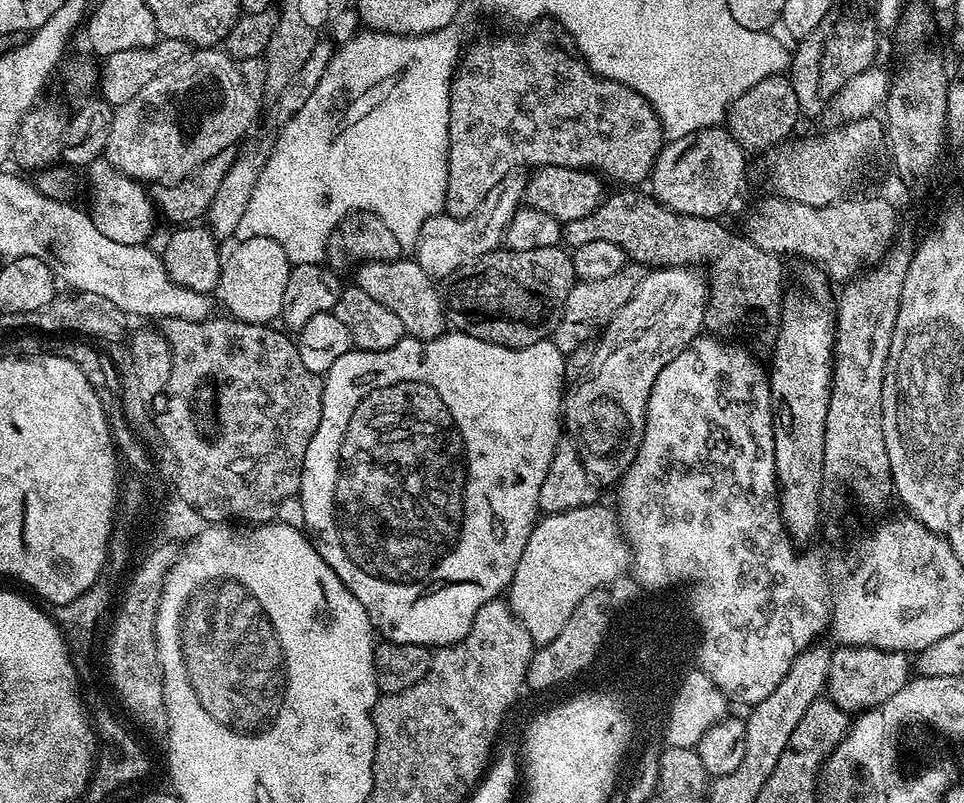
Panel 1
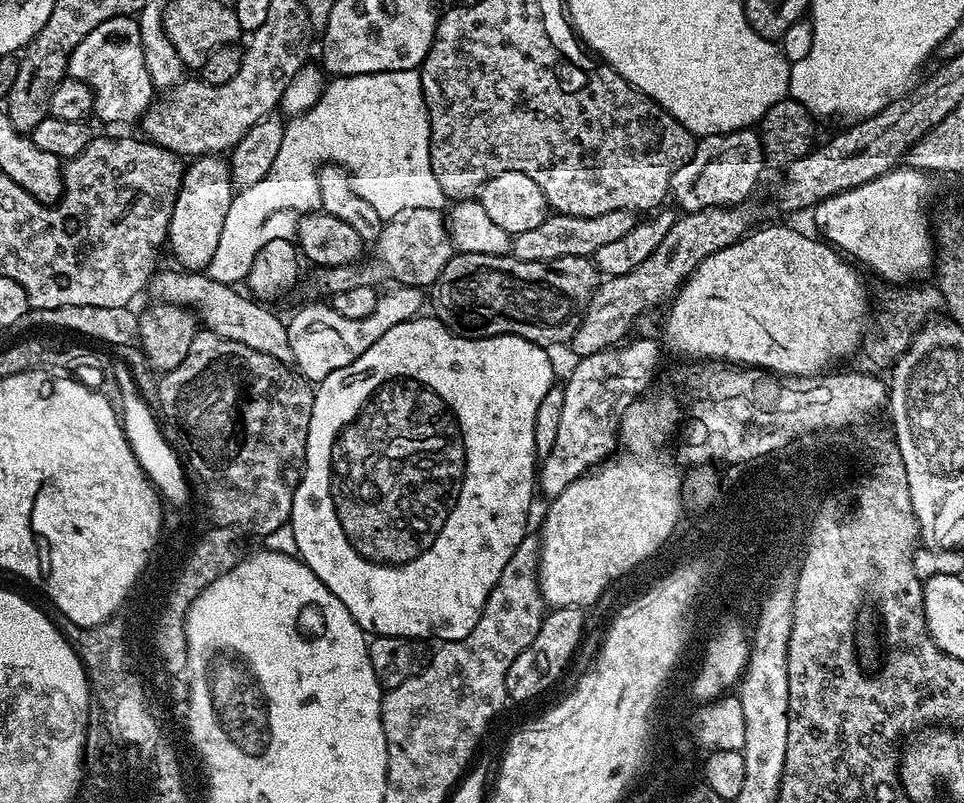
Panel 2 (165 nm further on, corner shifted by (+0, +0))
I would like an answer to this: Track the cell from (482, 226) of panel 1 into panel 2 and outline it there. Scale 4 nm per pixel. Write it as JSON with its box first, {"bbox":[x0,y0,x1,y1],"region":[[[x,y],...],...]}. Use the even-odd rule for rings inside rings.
{"bbox":[308,208,454,298],"region":[[[434,208],[402,210],[402,214],[394,214],[385,223],[380,237],[374,241],[374,248],[376,253],[372,257],[369,255],[363,262],[316,268],[308,280],[309,286],[320,295],[317,297],[331,298],[343,291],[357,289],[358,286],[380,286],[389,276],[397,285],[424,290],[435,285],[438,274],[442,274],[446,262],[454,255],[445,217]]]}

